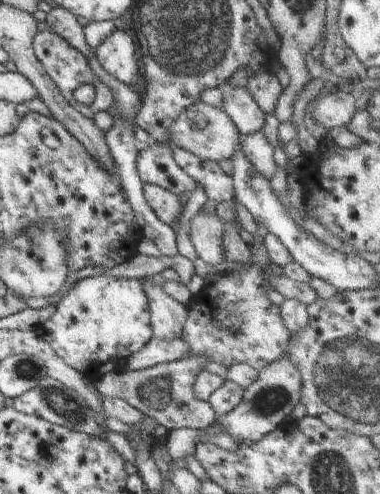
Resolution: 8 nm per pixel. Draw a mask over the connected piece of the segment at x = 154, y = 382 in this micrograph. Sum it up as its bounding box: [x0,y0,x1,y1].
[93,355,217,432]

